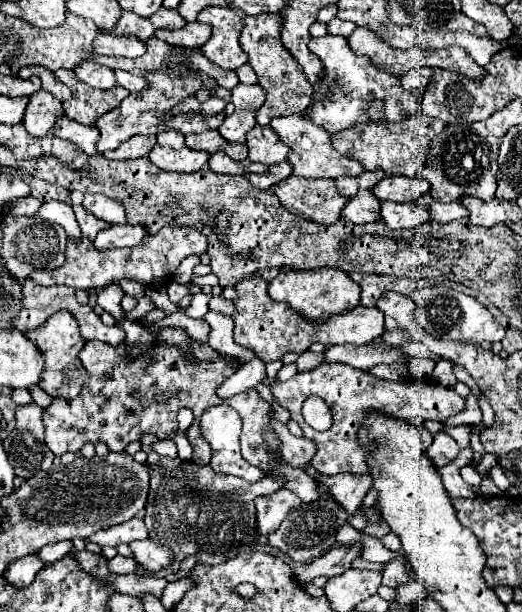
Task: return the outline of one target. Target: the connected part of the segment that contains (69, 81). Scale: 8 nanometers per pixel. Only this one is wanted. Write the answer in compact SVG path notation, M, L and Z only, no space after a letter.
M58 69L54 73L72 91L72 99L64 103L64 115L80 125L96 123L96 119L100 115L112 111L114 107L118 107L122 103L122 99L128 97L128 91L120 85L114 85L112 89L102 91L102 89L94 89L94 87L88 87L86 83L82 83L74 75L74 71Z

